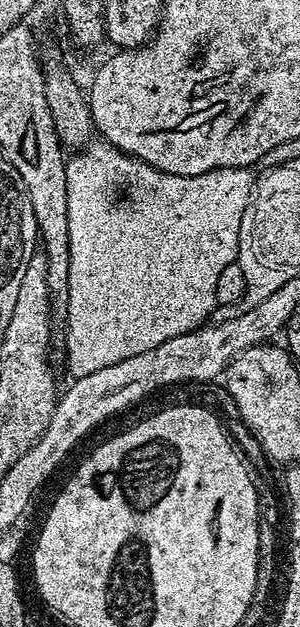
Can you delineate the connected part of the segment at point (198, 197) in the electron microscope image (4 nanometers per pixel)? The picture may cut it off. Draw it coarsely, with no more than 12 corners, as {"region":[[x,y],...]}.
{"region":[[67,160],[67,368],[193,332],[255,176]]}

